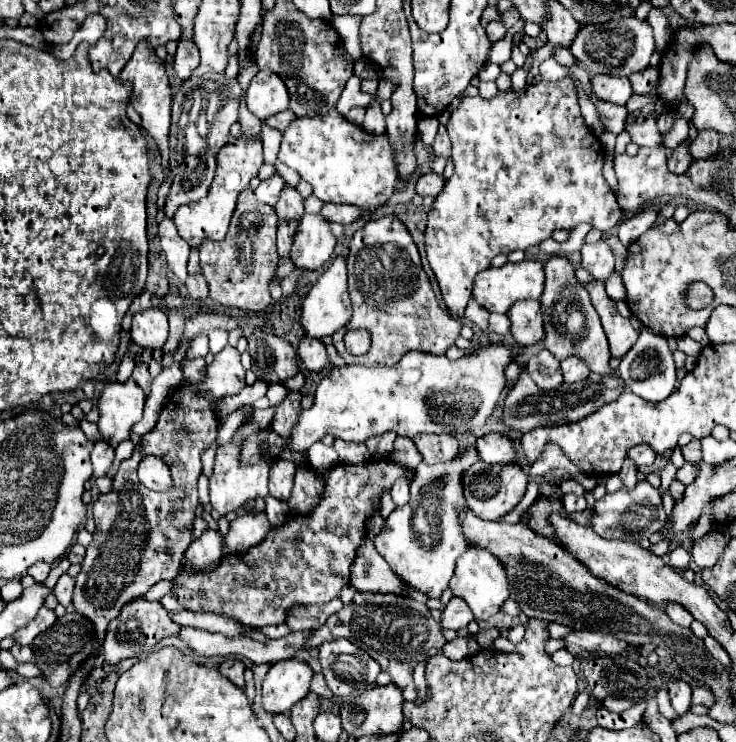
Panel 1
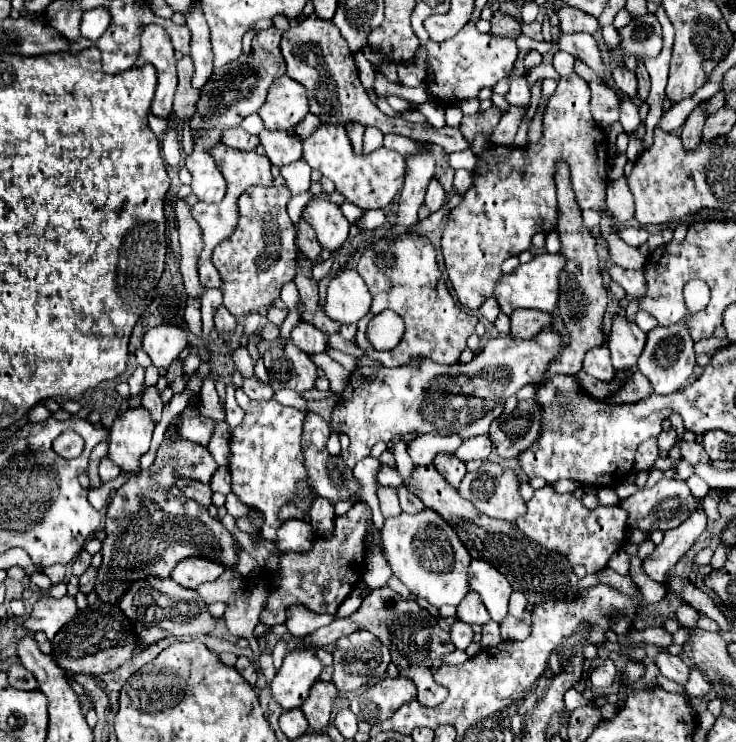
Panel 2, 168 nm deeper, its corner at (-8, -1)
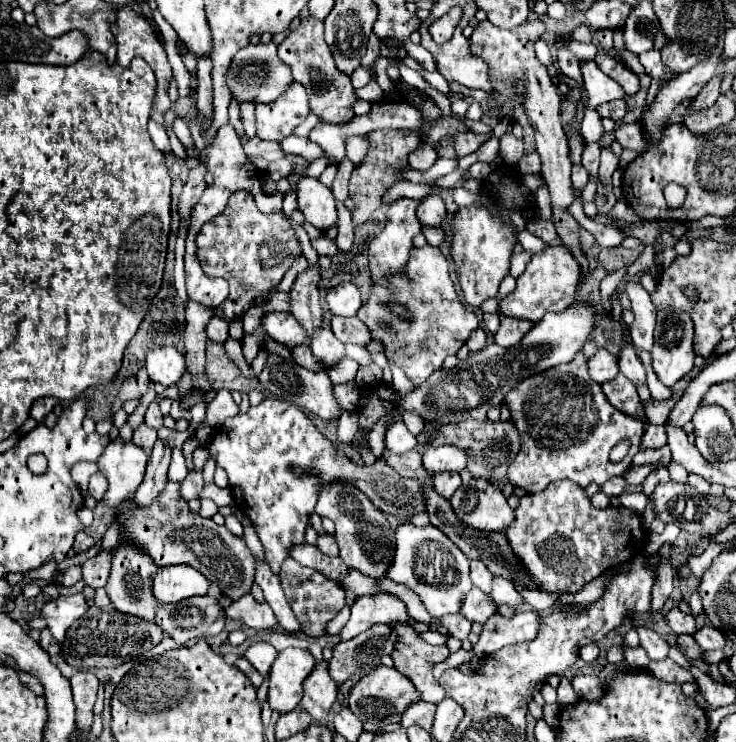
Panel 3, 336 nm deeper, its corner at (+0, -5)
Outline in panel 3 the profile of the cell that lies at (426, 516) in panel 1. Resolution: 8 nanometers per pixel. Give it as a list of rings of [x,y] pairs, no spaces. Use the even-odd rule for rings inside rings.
[[[400,523],[396,527],[396,549],[386,577],[394,583],[410,587],[424,603],[426,611],[440,619],[448,613],[458,613],[466,593],[472,589],[468,577],[468,559],[464,553],[434,525],[416,527],[412,523]]]

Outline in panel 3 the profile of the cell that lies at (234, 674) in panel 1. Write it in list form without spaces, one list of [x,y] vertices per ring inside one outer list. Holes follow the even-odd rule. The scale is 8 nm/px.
[[[244,657],[236,659],[236,663],[234,663],[234,665],[236,665],[236,667],[238,667],[238,669],[240,669],[240,671],[242,671],[250,681],[252,681],[252,685],[254,685],[254,687],[260,687],[260,683],[264,681],[264,677],[262,677],[262,675],[260,675],[260,673],[258,673],[258,671],[256,671],[256,669],[254,669],[254,667],[244,659]]]

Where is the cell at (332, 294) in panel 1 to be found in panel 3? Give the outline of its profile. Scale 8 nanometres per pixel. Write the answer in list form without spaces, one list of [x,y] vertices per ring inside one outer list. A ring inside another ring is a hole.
[[[344,281],[332,287],[328,291],[326,301],[332,315],[338,315],[338,317],[354,317],[356,311],[362,307],[360,291],[350,281]]]

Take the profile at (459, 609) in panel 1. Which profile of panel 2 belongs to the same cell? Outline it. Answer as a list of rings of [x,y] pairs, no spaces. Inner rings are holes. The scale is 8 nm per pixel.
[[[470,591],[462,603],[458,605],[458,613],[456,617],[468,625],[484,625],[490,621],[490,615],[486,611],[486,607],[482,605],[482,599],[478,597],[478,593]]]

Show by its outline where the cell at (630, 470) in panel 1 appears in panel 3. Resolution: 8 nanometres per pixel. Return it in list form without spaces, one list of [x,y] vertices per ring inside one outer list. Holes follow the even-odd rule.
[[[648,425],[642,437],[642,443],[640,443],[640,451],[658,449],[662,445],[666,445],[666,429],[660,425]]]

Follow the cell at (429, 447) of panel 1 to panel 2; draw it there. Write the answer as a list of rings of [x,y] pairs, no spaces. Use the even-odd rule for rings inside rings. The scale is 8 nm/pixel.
[[[440,453],[436,459],[434,459],[434,467],[442,473],[442,477],[450,483],[450,485],[454,485],[454,487],[458,487],[460,485],[460,481],[462,481],[462,477],[466,475],[466,465],[462,463],[462,461],[458,461],[454,455],[448,455],[448,453]]]

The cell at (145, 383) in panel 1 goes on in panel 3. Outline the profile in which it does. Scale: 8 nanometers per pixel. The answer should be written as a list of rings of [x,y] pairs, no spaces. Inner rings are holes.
[[[140,423],[136,429],[134,429],[134,437],[132,437],[132,441],[136,443],[136,445],[142,445],[142,449],[150,455],[150,449],[152,449],[152,445],[154,445],[154,441],[156,441],[156,429],[152,429],[152,427],[148,427],[146,423]]]

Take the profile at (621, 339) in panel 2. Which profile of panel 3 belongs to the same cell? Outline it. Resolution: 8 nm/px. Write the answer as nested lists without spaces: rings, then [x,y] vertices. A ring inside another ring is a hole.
[[[624,337],[624,345],[620,351],[620,371],[632,381],[632,383],[644,383],[646,381],[646,369],[636,353],[636,349],[632,347],[632,343],[628,343],[628,339]]]

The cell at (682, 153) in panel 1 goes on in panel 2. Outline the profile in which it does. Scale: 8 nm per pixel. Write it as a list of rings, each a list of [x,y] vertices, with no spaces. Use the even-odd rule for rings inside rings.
[[[700,103],[692,113],[690,113],[690,117],[686,119],[686,123],[684,123],[684,129],[682,129],[682,141],[684,141],[684,147],[688,149],[688,151],[692,151],[692,149],[696,149],[698,147],[698,143],[700,143],[700,135],[702,135],[702,127],[704,127],[704,123],[706,123],[706,111],[704,111],[704,105]]]

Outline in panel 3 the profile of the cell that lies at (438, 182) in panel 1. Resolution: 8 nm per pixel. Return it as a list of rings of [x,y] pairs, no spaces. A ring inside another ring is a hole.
[[[430,193],[426,195],[420,205],[418,205],[418,221],[422,225],[440,225],[446,217],[446,207],[444,207],[444,201],[440,195],[436,193]]]

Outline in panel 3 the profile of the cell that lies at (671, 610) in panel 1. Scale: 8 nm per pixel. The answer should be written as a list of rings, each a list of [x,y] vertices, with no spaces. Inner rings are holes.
[[[672,607],[668,613],[666,613],[666,621],[670,625],[670,629],[676,633],[676,635],[692,635],[696,631],[696,623],[694,623],[694,617],[692,615],[684,615],[678,607]]]

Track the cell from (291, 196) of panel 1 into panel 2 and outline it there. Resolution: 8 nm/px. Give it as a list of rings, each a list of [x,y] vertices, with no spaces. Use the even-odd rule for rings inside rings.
[[[300,221],[300,227],[298,227],[298,239],[296,239],[298,247],[302,249],[304,257],[308,261],[312,261],[312,265],[318,263],[318,257],[322,253],[322,247],[318,245],[318,239],[316,239],[316,233],[314,229],[310,229],[310,225],[306,221]]]

